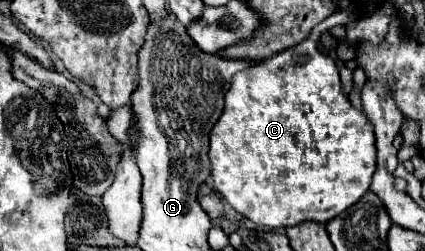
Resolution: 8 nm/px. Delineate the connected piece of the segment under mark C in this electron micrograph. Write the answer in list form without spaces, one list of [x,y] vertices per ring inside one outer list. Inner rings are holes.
[[[318,27],[312,31],[312,35],[290,47],[284,49],[282,53],[260,61],[260,63],[252,63],[248,69],[236,73],[232,77],[232,85],[224,97],[224,111],[222,117],[216,121],[216,125],[210,131],[210,149],[208,149],[208,157],[210,157],[210,165],[212,165],[212,179],[214,179],[214,187],[216,191],[246,219],[254,221],[256,225],[262,227],[270,227],[270,229],[282,229],[282,227],[290,227],[290,225],[298,225],[302,221],[316,221],[316,223],[328,223],[330,219],[334,219],[336,215],[340,215],[342,211],[346,211],[350,205],[354,205],[368,189],[372,183],[372,175],[376,169],[376,147],[374,147],[374,129],[370,127],[370,121],[366,119],[364,113],[360,113],[358,109],[354,109],[350,105],[350,101],[342,95],[342,85],[340,85],[340,75],[338,75],[338,67],[334,63],[334,59],[330,55],[318,53]]]

